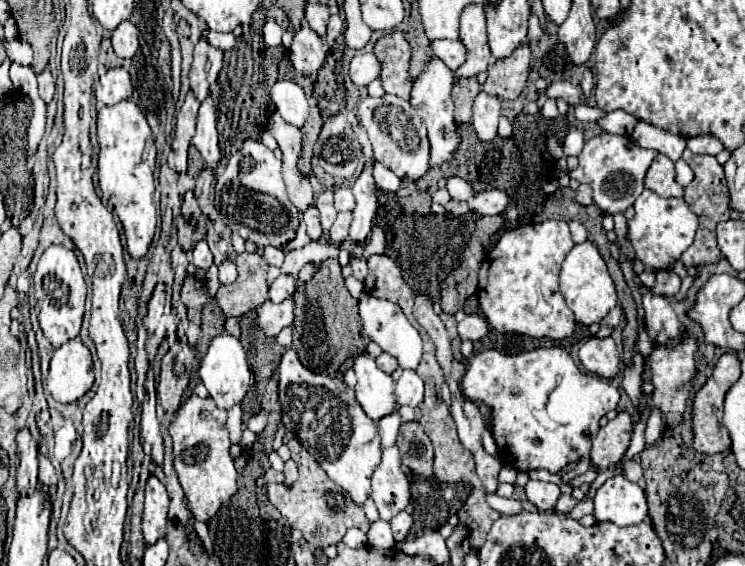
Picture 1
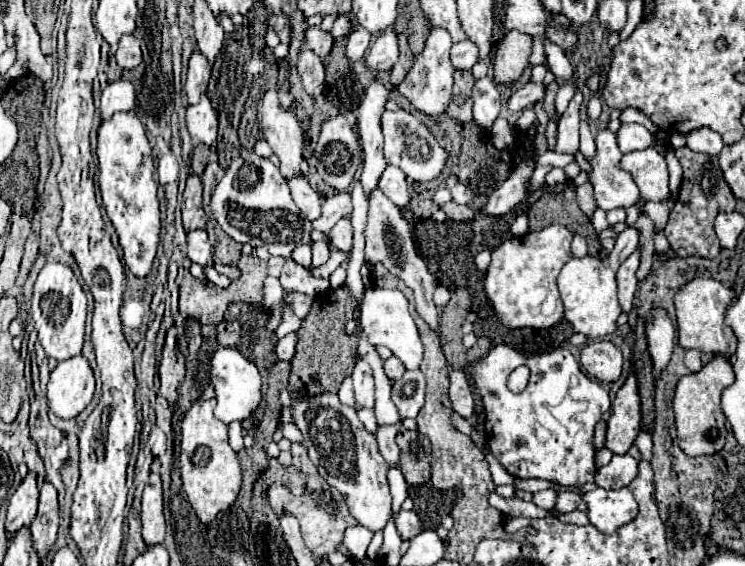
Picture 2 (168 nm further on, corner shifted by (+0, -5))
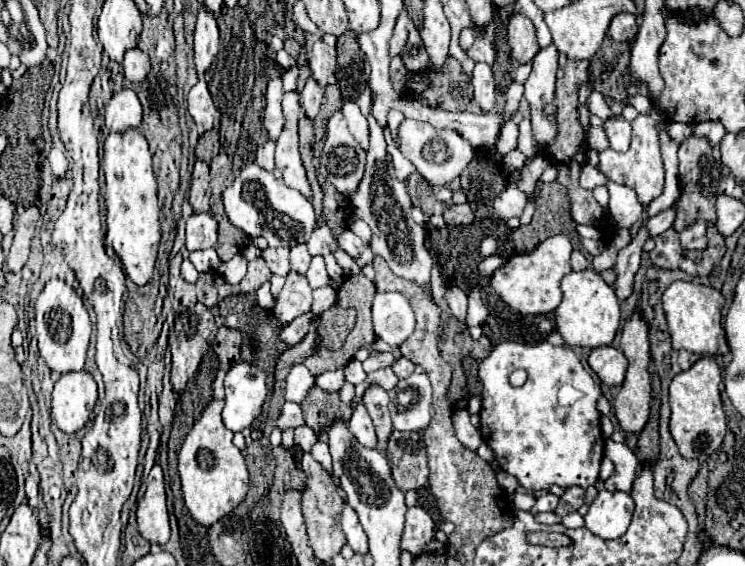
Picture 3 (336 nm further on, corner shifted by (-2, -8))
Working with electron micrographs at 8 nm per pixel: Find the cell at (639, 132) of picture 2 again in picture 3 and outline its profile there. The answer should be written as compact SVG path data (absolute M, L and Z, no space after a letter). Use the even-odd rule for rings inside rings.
M621 114L611 116L603 122L603 130L611 142L611 148L617 152L627 152L631 144L631 122L627 122Z

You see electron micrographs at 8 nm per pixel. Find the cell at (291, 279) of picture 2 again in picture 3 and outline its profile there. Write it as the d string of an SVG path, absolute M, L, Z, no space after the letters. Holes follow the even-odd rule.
M299 244L291 248L291 270L305 274L311 262L311 254L307 252L307 244Z

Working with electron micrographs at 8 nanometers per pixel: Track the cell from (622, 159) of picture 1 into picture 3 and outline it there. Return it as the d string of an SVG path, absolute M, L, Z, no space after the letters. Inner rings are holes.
M591 126L589 128L589 132L587 132L587 144L591 148L595 148L595 150L609 148L609 140L607 140L607 136L605 136L605 132L603 132L601 126Z

